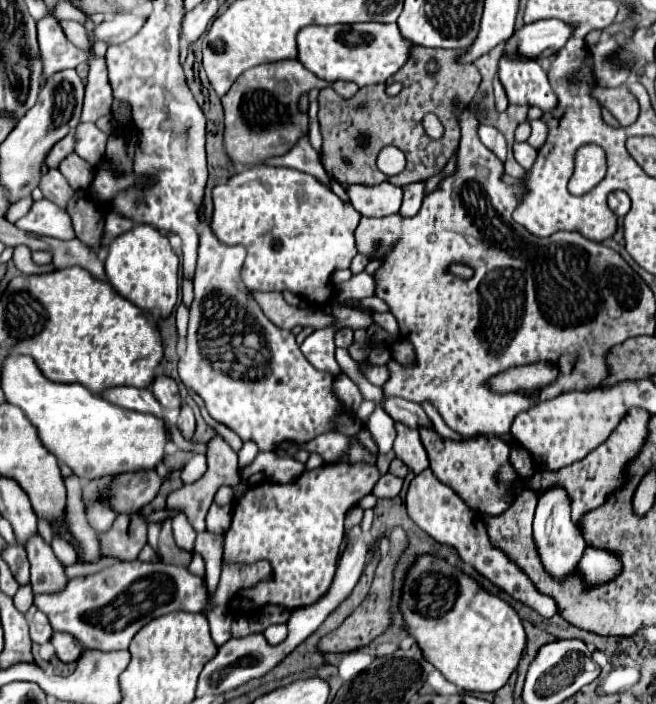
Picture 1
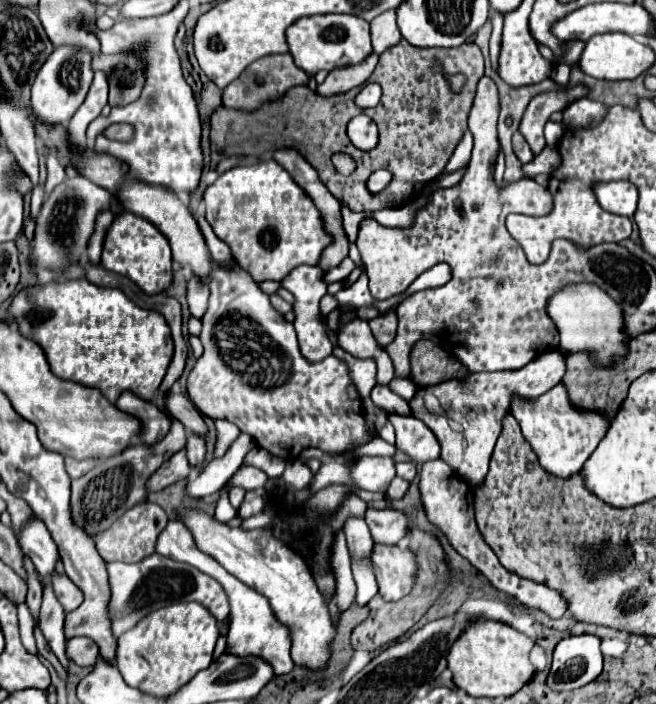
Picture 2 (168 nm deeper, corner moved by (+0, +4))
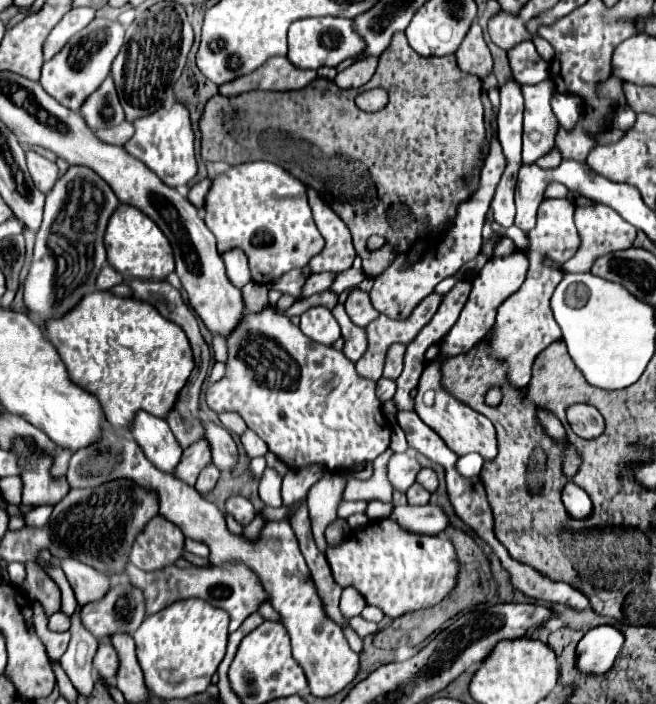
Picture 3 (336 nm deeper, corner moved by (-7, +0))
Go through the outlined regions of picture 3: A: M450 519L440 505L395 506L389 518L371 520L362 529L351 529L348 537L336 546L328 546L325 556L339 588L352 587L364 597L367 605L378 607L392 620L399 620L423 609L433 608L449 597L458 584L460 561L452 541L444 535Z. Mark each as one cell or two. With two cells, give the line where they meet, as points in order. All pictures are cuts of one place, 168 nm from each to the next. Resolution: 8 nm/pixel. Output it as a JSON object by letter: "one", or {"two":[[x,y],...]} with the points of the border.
{"A":{"two":[[389,518],[391,517],[410,531],[443,535]]}}

